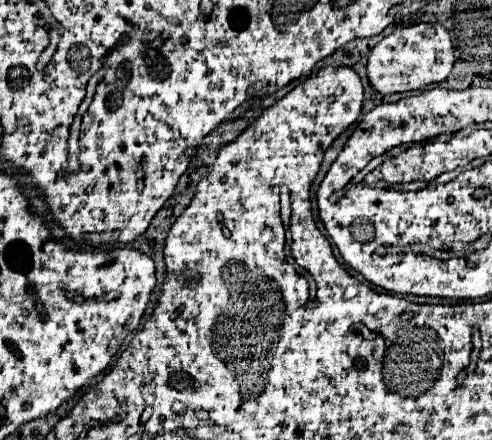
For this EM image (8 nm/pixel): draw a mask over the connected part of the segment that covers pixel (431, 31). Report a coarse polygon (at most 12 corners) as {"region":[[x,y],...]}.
{"region":[[441,24],[385,36],[367,78],[381,94],[445,80],[455,56]]}

